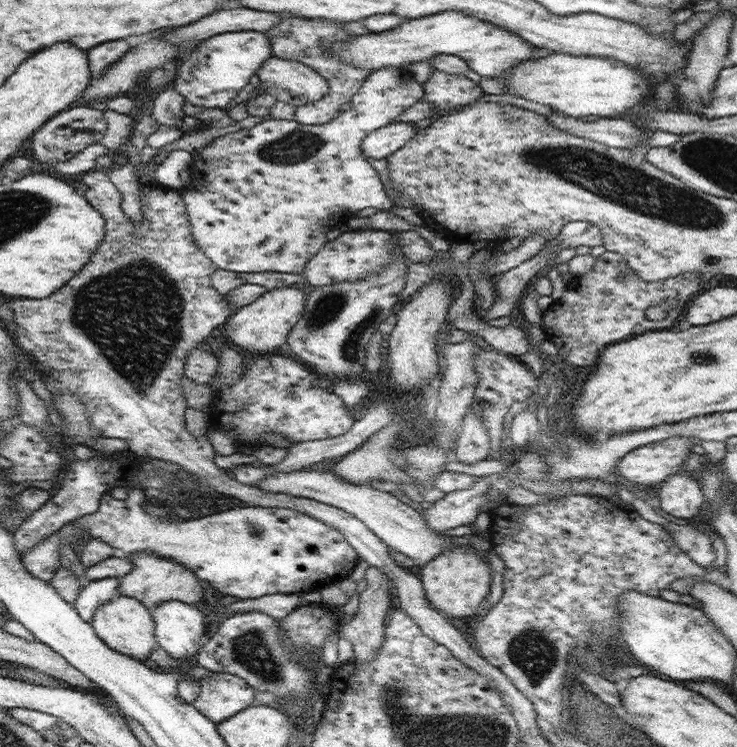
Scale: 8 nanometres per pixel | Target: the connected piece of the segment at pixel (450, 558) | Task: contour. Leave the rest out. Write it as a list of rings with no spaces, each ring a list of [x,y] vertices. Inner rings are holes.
[[[469,545],[456,546],[450,552],[444,552],[430,560],[419,570],[426,598],[431,605],[445,616],[454,618],[478,616],[478,610],[486,596],[490,594],[493,570]]]

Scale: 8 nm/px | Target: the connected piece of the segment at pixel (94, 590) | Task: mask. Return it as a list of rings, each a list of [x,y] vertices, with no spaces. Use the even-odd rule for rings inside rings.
[[[114,577],[87,582],[73,604],[80,618],[84,622],[91,623],[96,608],[112,600],[118,593],[120,584],[120,580]]]

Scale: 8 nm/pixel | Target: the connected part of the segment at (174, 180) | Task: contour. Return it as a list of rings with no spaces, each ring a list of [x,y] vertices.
[[[185,150],[171,151],[158,165],[155,171],[155,179],[166,188],[182,191],[187,185],[181,182],[180,174],[183,170],[192,167],[192,152]]]

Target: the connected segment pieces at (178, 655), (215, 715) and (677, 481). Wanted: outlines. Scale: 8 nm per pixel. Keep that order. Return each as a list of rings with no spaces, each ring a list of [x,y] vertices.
[[[168,600],[151,610],[155,624],[155,639],[157,646],[162,647],[173,659],[187,659],[198,653],[202,644],[202,636],[207,633],[206,618],[202,611],[194,608],[192,604],[180,600]]]
[[[210,671],[200,683],[194,706],[214,724],[230,718],[250,705],[257,703],[256,690],[240,676]]]
[[[679,471],[668,477],[660,488],[657,503],[662,511],[679,519],[697,516],[706,497],[699,479]]]

